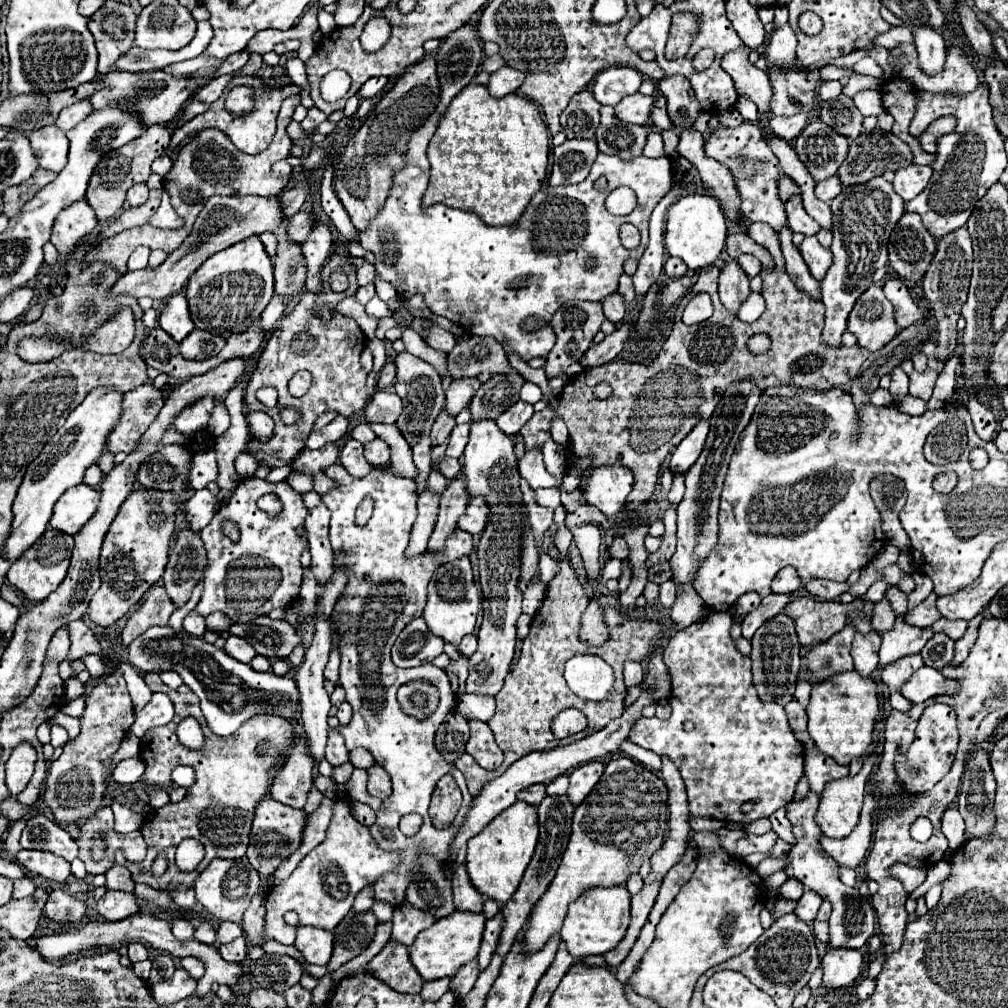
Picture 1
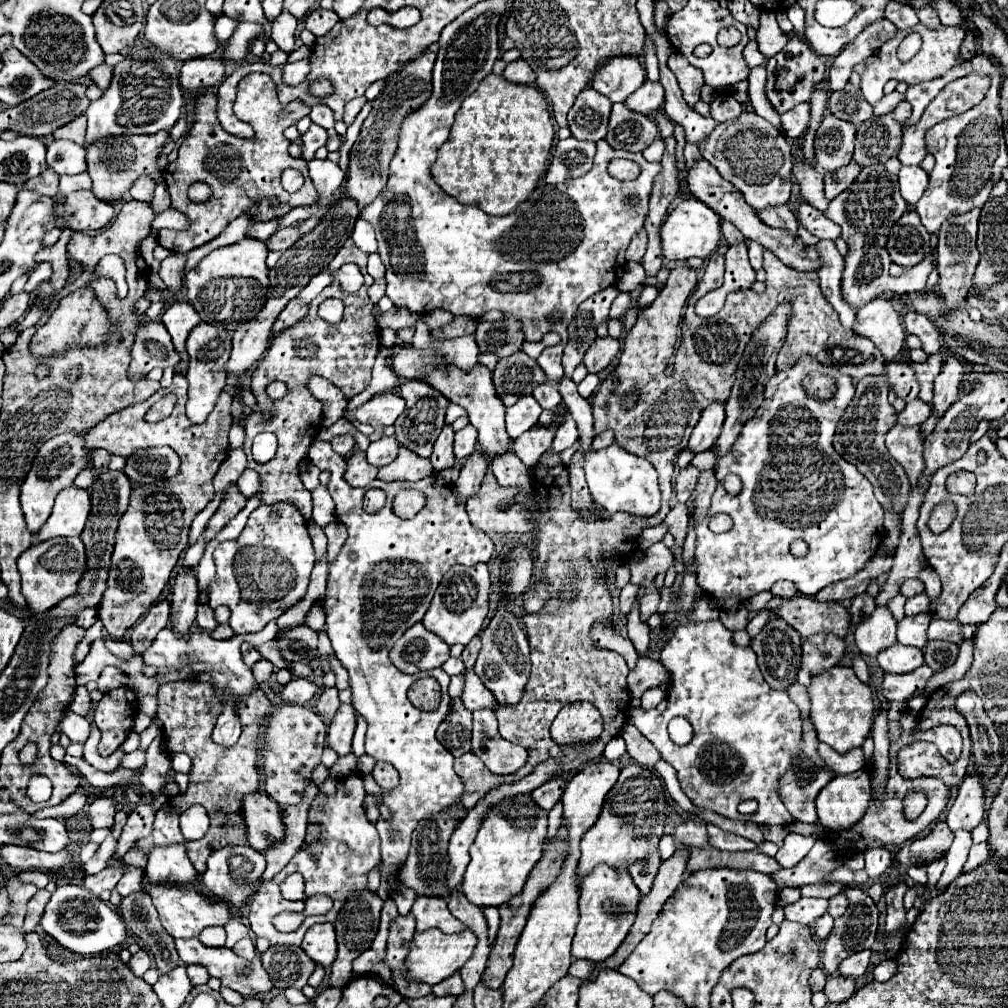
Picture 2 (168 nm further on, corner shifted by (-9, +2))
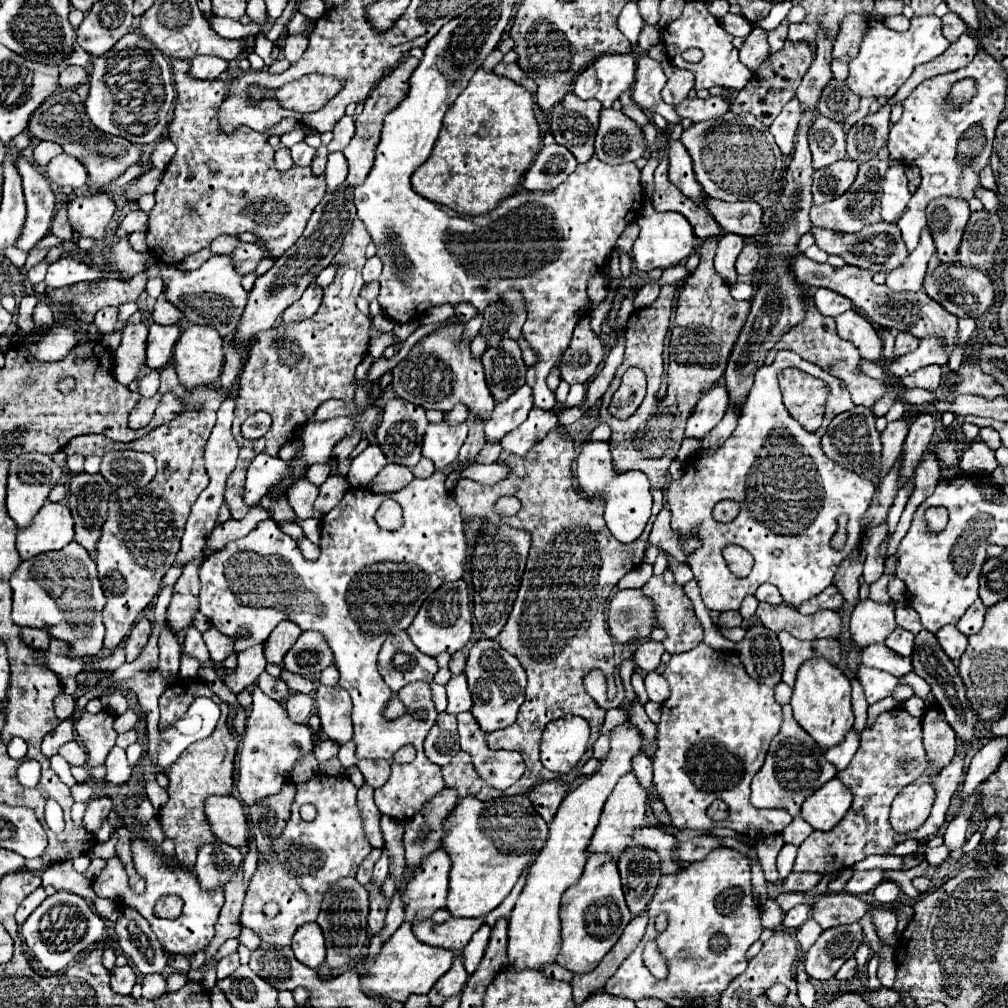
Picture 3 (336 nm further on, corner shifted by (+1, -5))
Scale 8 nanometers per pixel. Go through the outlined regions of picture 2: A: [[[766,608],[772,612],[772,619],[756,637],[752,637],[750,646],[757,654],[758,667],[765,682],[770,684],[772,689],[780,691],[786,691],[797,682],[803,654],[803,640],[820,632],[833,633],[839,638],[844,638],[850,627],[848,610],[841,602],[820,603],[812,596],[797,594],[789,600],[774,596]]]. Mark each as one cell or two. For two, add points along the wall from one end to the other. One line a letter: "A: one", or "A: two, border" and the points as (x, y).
A: two, border (773, 615), (778, 615), (787, 622), (802, 640)

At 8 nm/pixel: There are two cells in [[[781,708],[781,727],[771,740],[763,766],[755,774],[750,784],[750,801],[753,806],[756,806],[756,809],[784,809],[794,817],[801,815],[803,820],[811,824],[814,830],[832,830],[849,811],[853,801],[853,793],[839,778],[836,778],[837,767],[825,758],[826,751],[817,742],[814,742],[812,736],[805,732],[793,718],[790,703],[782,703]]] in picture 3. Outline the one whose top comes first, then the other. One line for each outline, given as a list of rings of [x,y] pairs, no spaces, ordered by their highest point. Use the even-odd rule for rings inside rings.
[[[782,703],[781,708],[781,727],[771,740],[763,766],[750,784],[750,801],[756,809],[784,809],[796,817],[800,816],[805,799],[836,778],[838,770],[825,758],[826,751],[793,718],[790,703]]]
[[[832,778],[805,799],[800,815],[814,830],[832,830],[845,817],[852,801],[851,790],[839,778]]]

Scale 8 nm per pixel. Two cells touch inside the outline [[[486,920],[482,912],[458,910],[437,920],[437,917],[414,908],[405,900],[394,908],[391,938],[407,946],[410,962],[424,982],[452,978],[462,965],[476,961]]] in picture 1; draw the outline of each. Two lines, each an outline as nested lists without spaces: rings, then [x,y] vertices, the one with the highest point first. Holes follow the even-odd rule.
[[[405,900],[394,908],[391,938],[406,946],[413,945],[415,937],[433,925],[436,920],[437,917],[414,908]]]
[[[455,910],[449,917],[436,920],[428,929],[418,934],[413,945],[407,946],[410,962],[422,980],[452,978],[465,963],[476,961],[486,924],[484,914]]]

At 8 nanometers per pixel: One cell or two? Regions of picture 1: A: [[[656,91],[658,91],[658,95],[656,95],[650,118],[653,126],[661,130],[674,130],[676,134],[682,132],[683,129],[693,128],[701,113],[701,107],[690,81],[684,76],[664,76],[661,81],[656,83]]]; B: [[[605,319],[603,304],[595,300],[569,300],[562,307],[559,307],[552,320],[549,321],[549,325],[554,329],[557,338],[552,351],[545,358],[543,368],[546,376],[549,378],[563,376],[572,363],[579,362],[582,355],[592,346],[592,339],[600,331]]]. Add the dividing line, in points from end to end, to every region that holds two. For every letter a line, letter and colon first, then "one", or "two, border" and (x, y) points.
A: two, border (658, 93), (666, 101), (667, 114), (673, 129)
B: one

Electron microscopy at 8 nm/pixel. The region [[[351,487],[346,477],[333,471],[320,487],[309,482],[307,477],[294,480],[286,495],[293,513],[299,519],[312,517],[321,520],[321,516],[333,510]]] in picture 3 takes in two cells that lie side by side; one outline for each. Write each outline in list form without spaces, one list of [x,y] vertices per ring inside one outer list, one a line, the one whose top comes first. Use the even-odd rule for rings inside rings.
[[[333,471],[332,474],[329,475],[329,478],[326,478],[319,487],[319,495],[317,495],[313,505],[312,518],[321,520],[321,516],[333,510],[333,508],[341,502],[343,496],[345,496],[345,493],[348,493],[348,489],[351,487],[346,477]]]
[[[303,477],[294,480],[291,488],[286,492],[289,505],[299,519],[313,517],[313,505],[319,495],[319,487]]]

